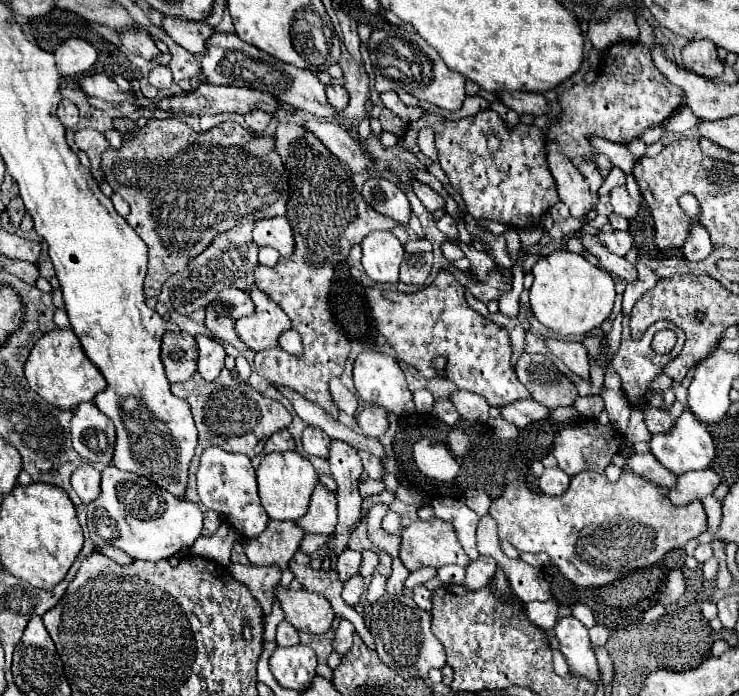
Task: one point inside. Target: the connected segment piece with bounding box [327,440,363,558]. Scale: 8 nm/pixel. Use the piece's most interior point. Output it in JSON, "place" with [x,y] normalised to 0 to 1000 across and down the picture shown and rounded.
{"place":[471,672]}

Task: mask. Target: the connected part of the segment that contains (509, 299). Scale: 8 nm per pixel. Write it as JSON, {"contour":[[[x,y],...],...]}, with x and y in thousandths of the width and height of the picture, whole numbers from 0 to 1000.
{"contour":[[[705,376],[694,382],[694,408],[691,417],[675,425],[675,448],[686,457],[700,457],[702,454],[702,428],[708,420],[708,385]]]}

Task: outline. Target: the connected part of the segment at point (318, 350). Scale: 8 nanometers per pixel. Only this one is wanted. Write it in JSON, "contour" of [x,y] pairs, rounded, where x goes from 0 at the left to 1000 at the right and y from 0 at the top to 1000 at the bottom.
{"contour":[[[378,175],[372,190],[372,218],[383,227],[383,239],[394,250],[394,279],[388,287],[388,313],[399,336],[399,359],[394,368],[380,371],[375,382],[348,382],[344,389],[345,411],[369,428],[372,437],[394,457],[396,474],[407,480],[413,509],[399,514],[388,506],[365,500],[348,506],[344,526],[348,537],[369,555],[388,555],[415,575],[434,583],[448,601],[456,601],[456,583],[445,566],[445,549],[464,537],[472,511],[472,489],[453,466],[451,451],[451,414],[453,379],[467,376],[472,356],[507,330],[529,330],[535,316],[502,302],[494,284],[478,264],[475,247],[459,233],[442,210],[407,178]]]}

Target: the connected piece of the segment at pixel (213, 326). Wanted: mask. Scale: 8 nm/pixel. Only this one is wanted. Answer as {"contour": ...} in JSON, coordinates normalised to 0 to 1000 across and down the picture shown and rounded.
{"contour":[[[286,434],[277,443],[280,454],[277,454],[277,468],[299,489],[304,489],[307,494],[315,494],[323,503],[334,503],[334,497],[321,486],[318,474],[315,474],[315,460],[307,457],[304,451],[291,451],[291,445],[286,445]]]}

